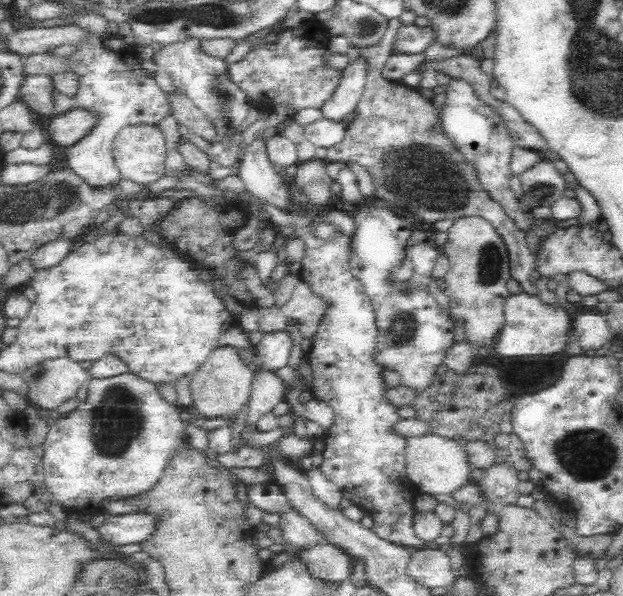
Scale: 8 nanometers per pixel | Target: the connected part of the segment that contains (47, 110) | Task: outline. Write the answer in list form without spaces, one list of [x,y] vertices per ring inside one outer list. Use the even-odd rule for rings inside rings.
[[[25,75],[19,89],[18,99],[24,102],[32,113],[52,115],[54,111],[55,87],[48,75]]]

